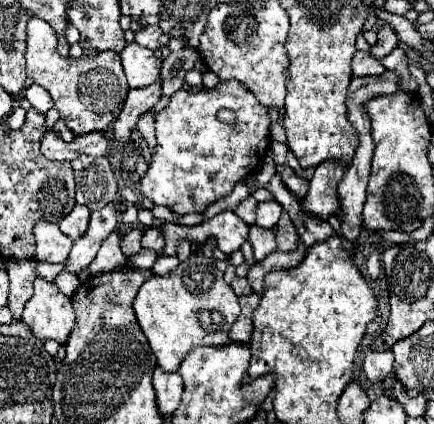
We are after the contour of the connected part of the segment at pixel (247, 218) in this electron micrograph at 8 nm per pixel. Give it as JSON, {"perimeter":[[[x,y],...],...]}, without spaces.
{"perimeter":[[[247,197],[237,209],[235,209],[235,215],[239,215],[239,219],[243,219],[245,223],[255,223],[255,207],[257,207],[257,201],[253,197]]]}

